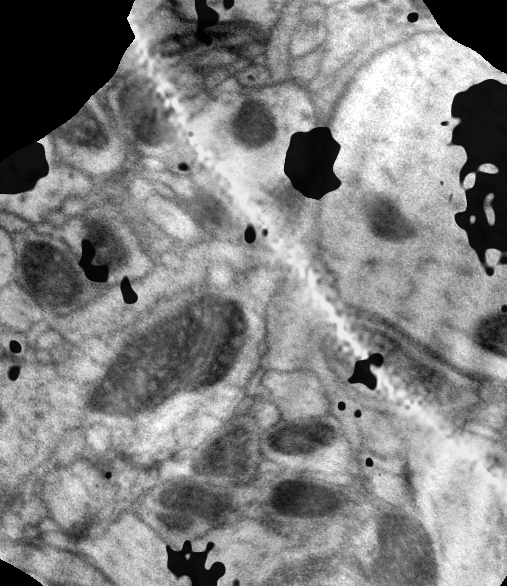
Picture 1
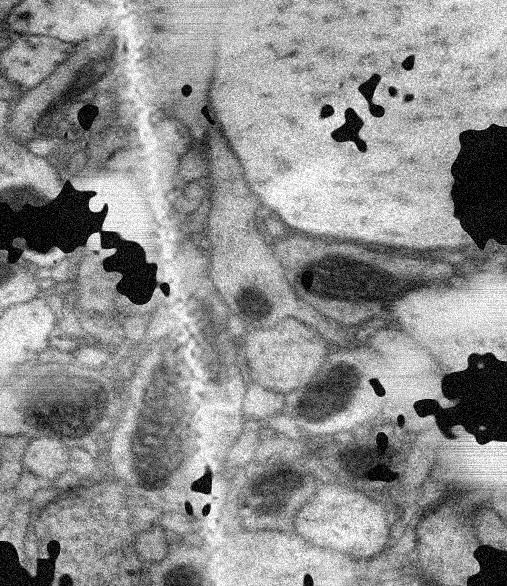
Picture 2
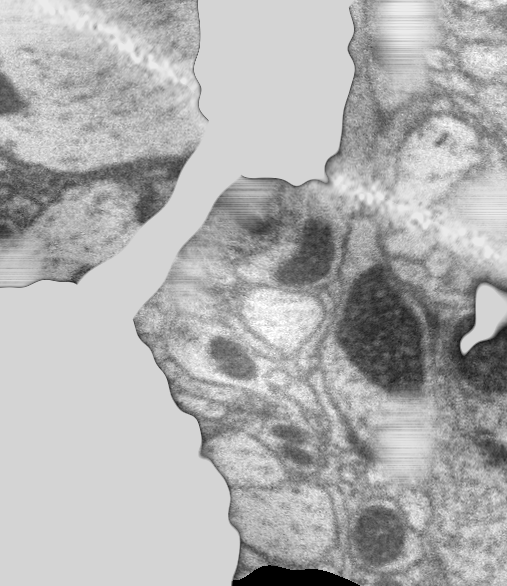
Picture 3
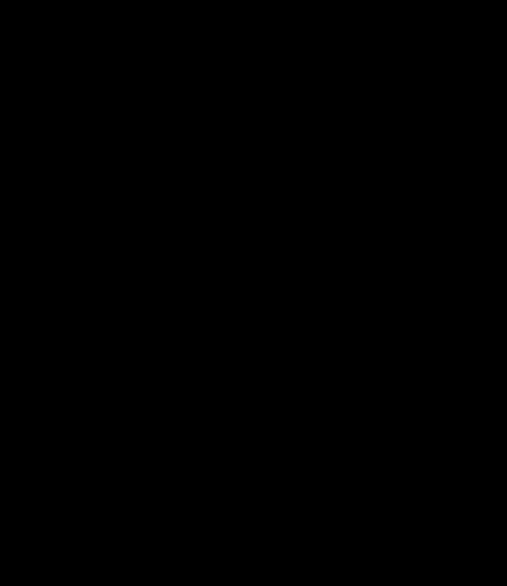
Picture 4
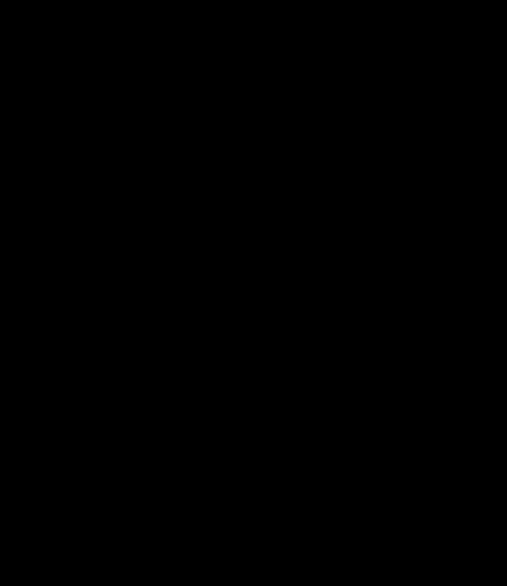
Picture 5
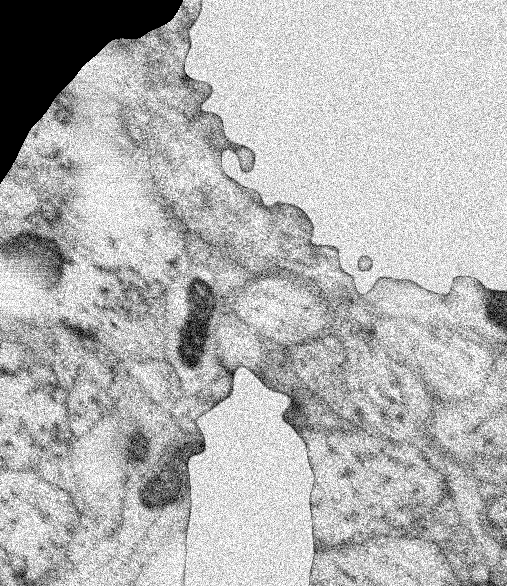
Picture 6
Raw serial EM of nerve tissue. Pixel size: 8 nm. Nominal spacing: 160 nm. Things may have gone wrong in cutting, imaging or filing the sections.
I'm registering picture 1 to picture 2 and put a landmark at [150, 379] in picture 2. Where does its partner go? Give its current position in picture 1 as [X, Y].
[173, 316]

